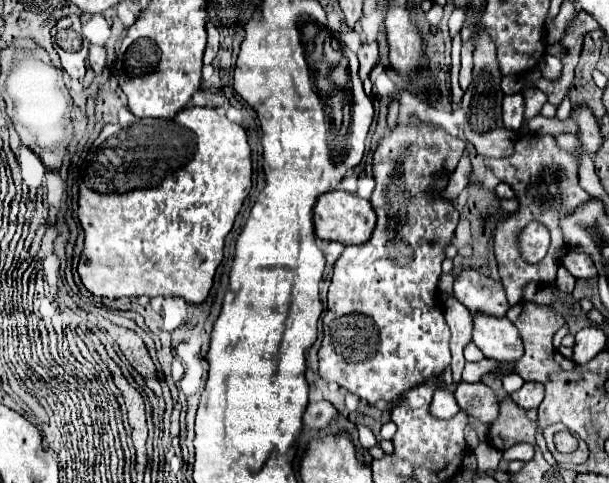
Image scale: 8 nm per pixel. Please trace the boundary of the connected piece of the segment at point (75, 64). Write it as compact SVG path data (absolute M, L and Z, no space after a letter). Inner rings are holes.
M84 42L80 46L80 50L76 52L68 52L64 48L60 48L56 44L56 52L60 54L60 60L62 60L62 68L70 74L72 80L82 80L84 74L86 74L86 56L88 56L88 44Z

